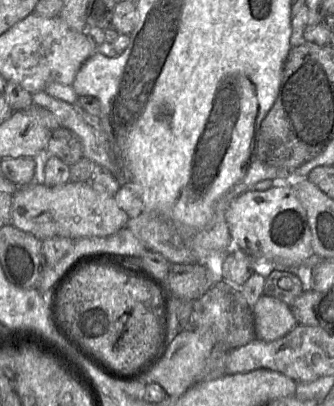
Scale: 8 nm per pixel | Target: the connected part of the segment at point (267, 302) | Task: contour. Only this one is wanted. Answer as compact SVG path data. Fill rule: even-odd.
M262 295L252 307L256 339L274 341L289 333L297 320L282 301Z

